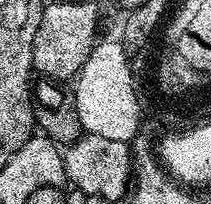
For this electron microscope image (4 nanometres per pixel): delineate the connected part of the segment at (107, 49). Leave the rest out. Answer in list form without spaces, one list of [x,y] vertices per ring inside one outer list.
[[[105,40],[100,41],[99,47],[95,47],[90,52],[89,58],[85,62],[85,66],[76,77],[72,96],[77,106],[78,120],[82,124],[83,131],[86,135],[112,139],[113,141],[125,141],[130,143],[140,133],[141,116],[144,117],[139,104],[139,96],[137,94],[137,86],[133,78],[133,72],[129,64],[127,56],[128,49],[122,41]]]

